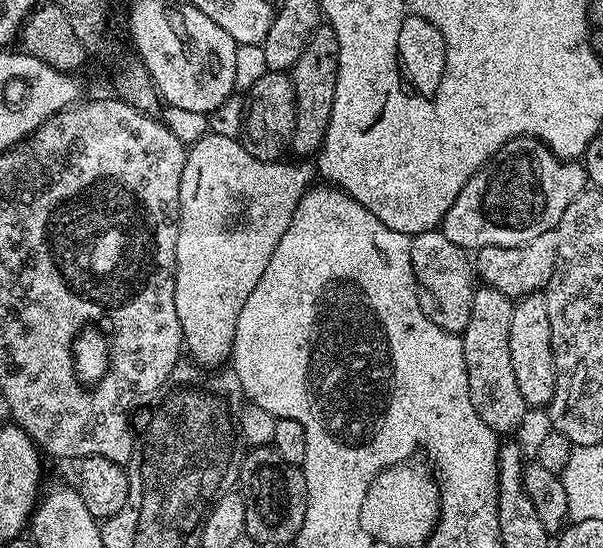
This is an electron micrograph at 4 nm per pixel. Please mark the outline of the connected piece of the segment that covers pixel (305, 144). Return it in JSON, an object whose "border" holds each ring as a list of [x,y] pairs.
{"border":[[[323,23],[307,39],[307,47],[303,47],[303,55],[295,63],[291,71],[293,90],[295,91],[295,129],[291,142],[292,152],[297,152],[301,159],[309,159],[320,150],[322,142],[325,141],[325,132],[331,119],[331,107],[335,103],[335,83],[339,71],[339,39],[335,35],[332,25]]]}

